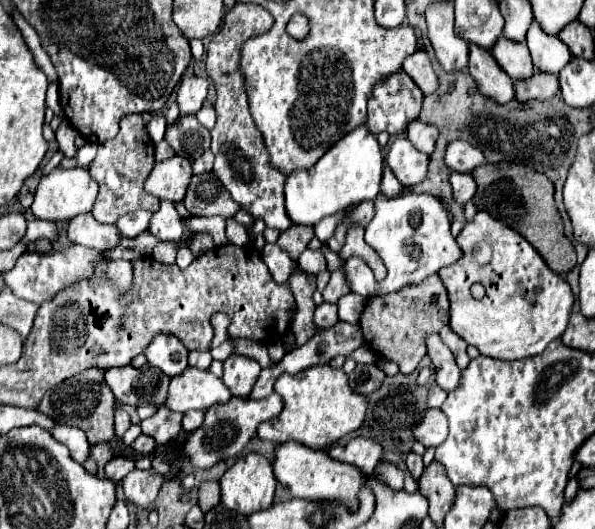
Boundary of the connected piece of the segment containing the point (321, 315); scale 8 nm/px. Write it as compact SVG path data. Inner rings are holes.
M323 303L315 309L315 315L313 315L317 327L333 327L337 321L339 321L339 315L337 315L337 303Z

